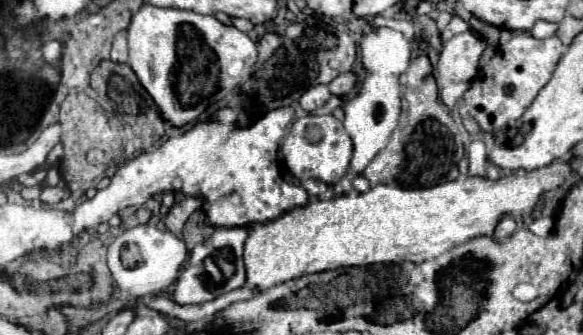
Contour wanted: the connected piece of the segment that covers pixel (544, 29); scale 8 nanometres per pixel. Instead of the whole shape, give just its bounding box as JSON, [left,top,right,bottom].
[532,21,556,39]

